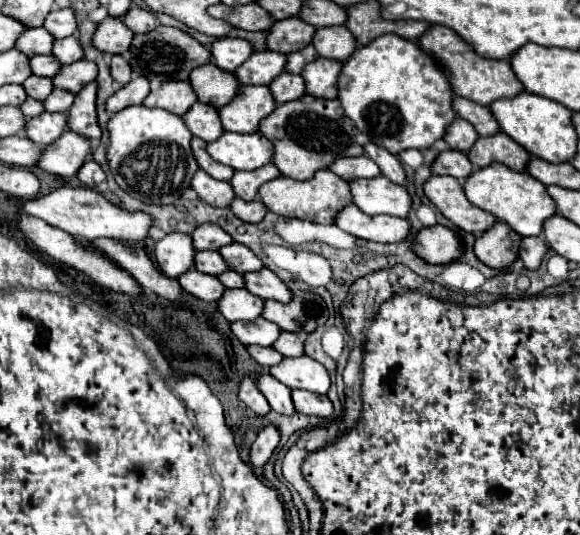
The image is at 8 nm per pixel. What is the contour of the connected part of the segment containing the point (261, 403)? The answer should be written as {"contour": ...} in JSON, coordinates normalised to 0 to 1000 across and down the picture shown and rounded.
{"contour":[[[424,703],[421,710],[417,710],[417,718],[414,718],[414,748],[431,763],[431,766],[438,766],[441,774],[448,774],[448,778],[455,778],[455,774],[462,774],[462,766],[466,766],[466,755],[462,755],[462,748],[455,744],[455,736],[445,729],[445,721],[441,721],[441,714],[431,707],[431,703]]]}

